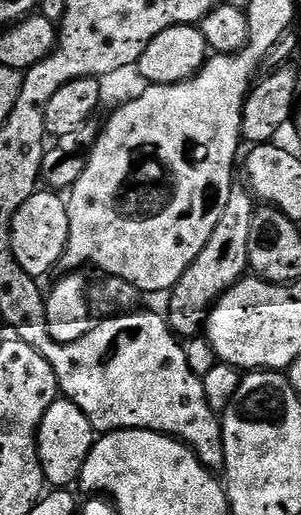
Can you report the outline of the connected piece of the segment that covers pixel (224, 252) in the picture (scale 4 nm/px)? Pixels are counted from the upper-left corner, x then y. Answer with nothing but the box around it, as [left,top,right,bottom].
[165,184,255,340]

